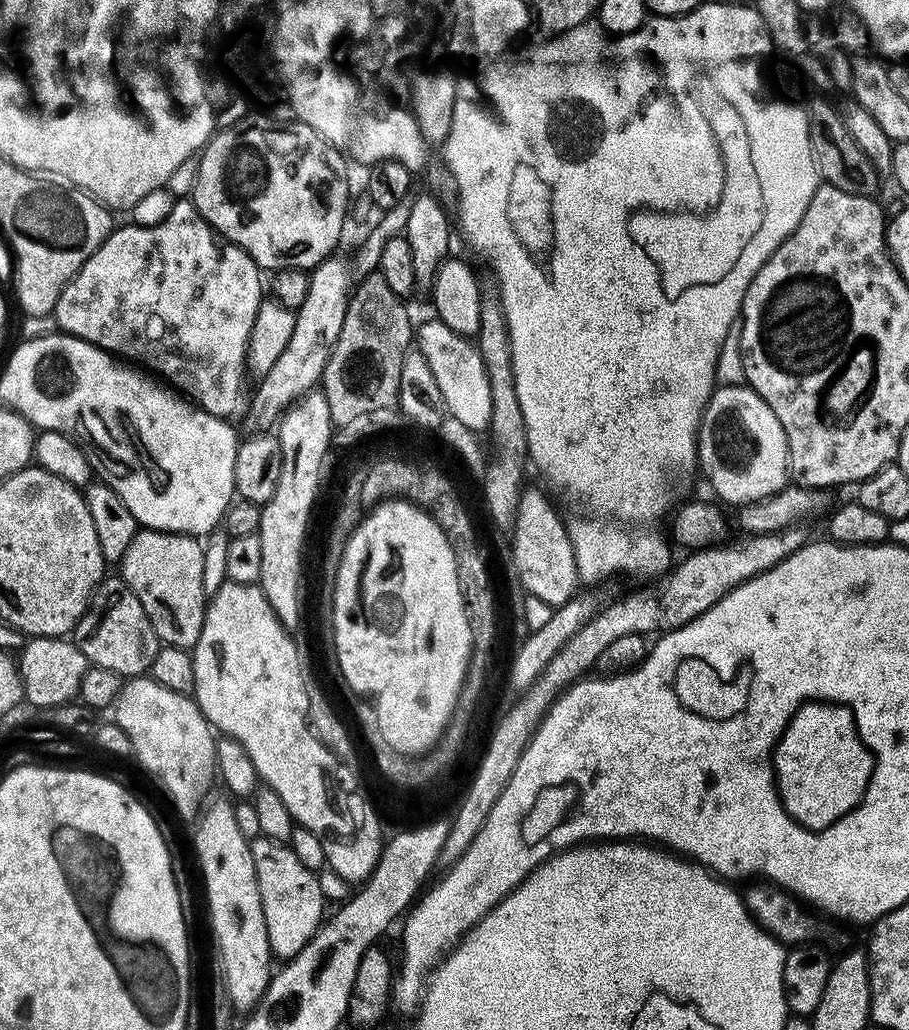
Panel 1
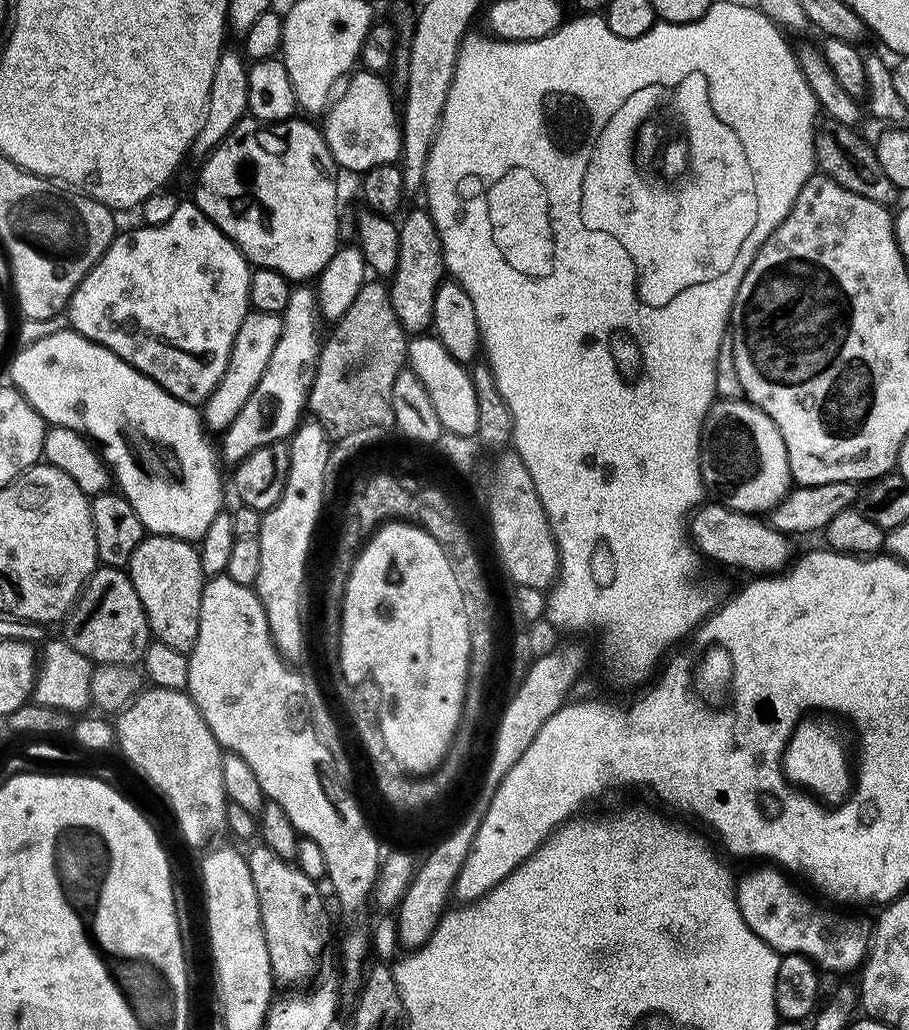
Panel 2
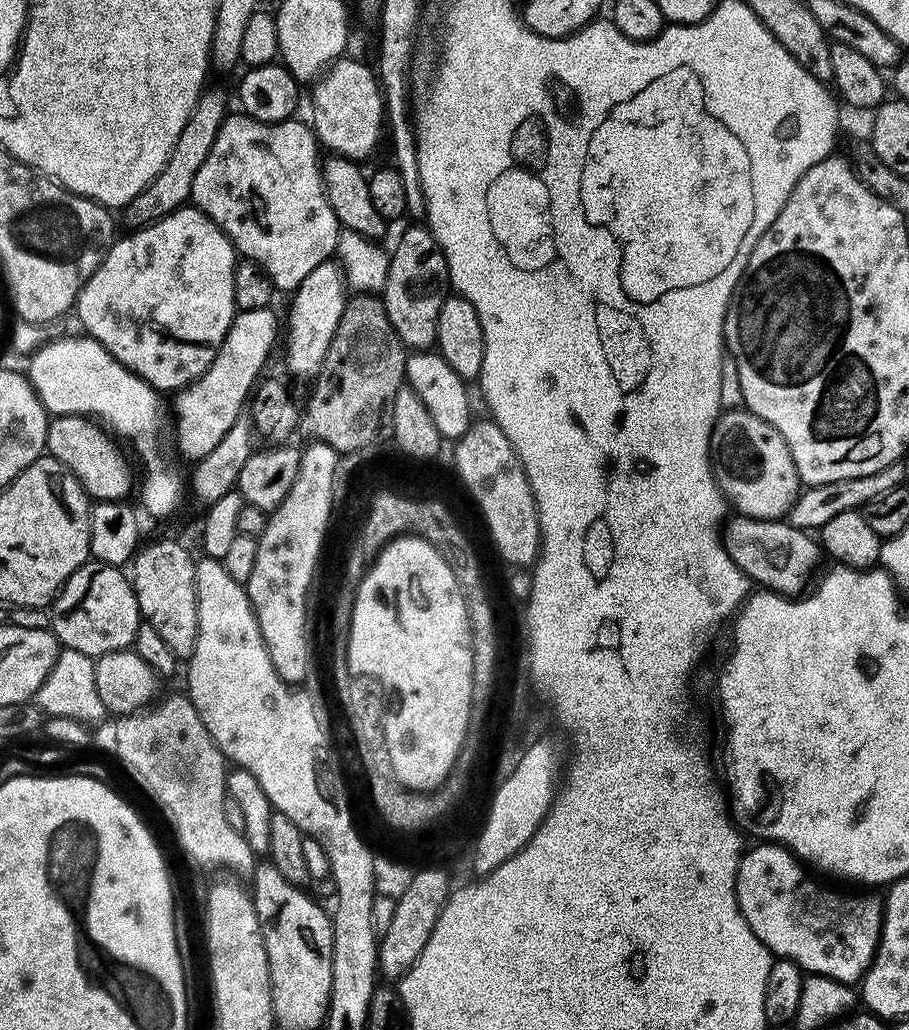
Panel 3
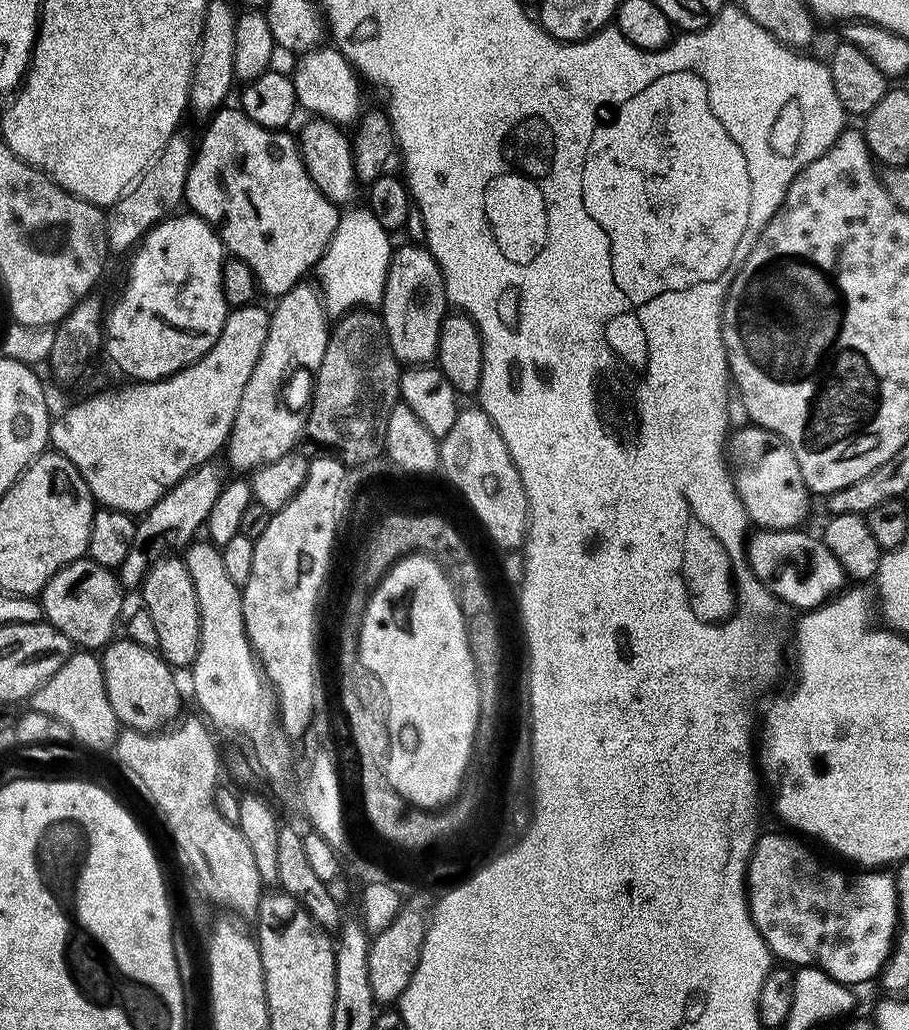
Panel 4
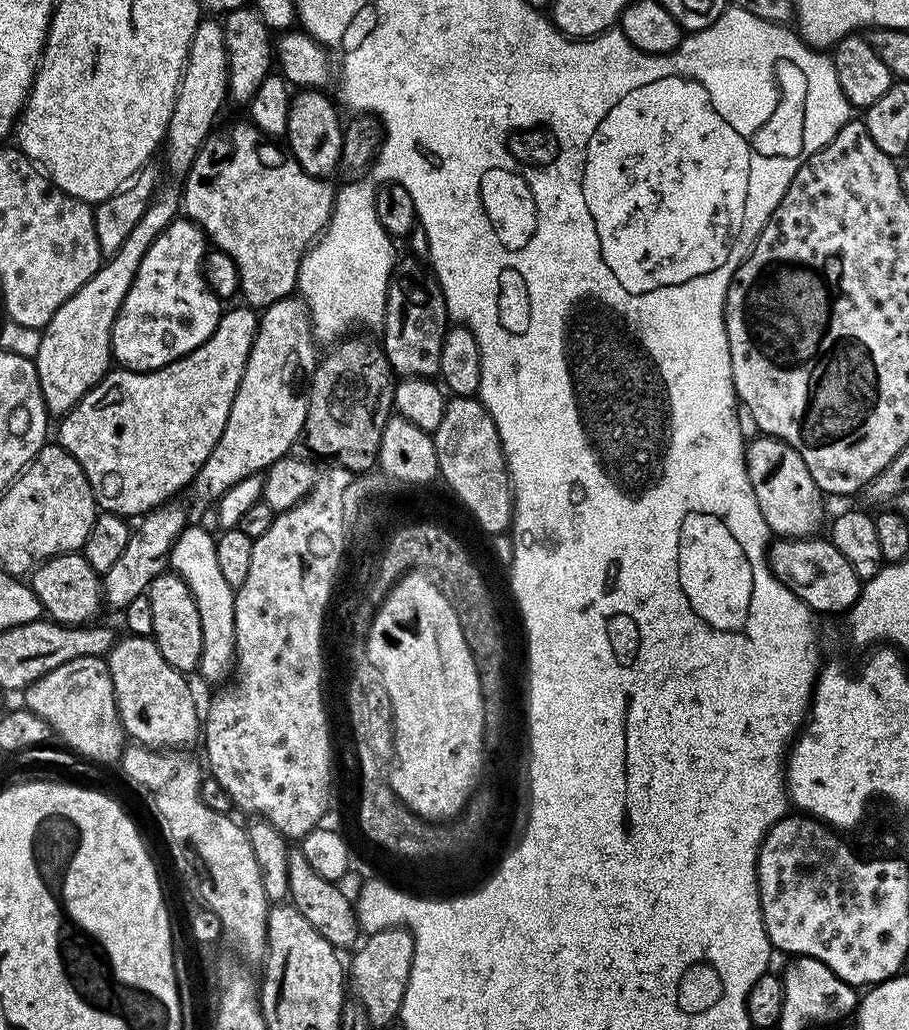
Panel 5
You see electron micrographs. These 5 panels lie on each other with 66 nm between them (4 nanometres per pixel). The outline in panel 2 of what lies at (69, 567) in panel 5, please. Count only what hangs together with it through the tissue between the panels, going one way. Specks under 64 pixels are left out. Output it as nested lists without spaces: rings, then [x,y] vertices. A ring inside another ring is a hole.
[[[104,565],[88,576],[62,627],[62,638],[67,644],[94,664],[132,666],[143,659],[145,646],[150,642],[148,619],[127,571]]]

